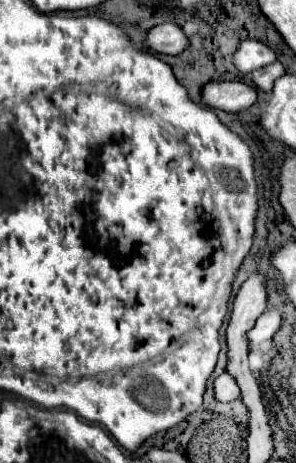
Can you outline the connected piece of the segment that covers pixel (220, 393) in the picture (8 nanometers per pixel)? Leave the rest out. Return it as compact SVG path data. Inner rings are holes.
M228 373L214 379L214 397L216 401L234 401L238 397L238 385Z

